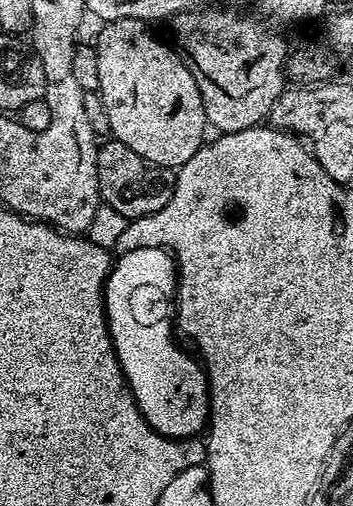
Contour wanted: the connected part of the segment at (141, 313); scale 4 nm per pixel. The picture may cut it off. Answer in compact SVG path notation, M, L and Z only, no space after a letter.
M164 247L135 248L119 257L105 282L105 315L121 371L153 430L168 438L194 437L208 423L211 399L205 368L183 352L172 337L170 297L178 278L176 261Z

